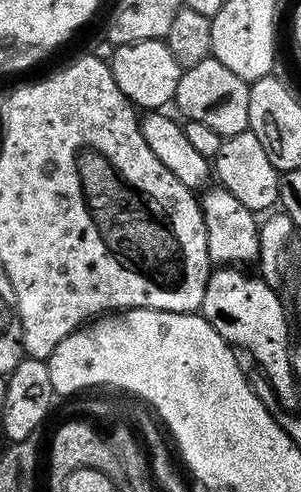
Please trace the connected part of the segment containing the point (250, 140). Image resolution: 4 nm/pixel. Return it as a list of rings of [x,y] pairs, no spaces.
[[[186,121],[182,130],[184,135],[188,135],[191,146],[199,155],[212,159],[212,173],[217,184],[232,195],[236,195],[236,199],[240,199],[244,207],[255,211],[261,211],[261,209],[270,211],[279,204],[279,171],[276,167],[272,167],[268,154],[264,152],[264,146],[260,144],[260,139],[256,139],[254,133],[247,131],[224,140],[216,131],[212,131],[212,127],[195,121]]]

